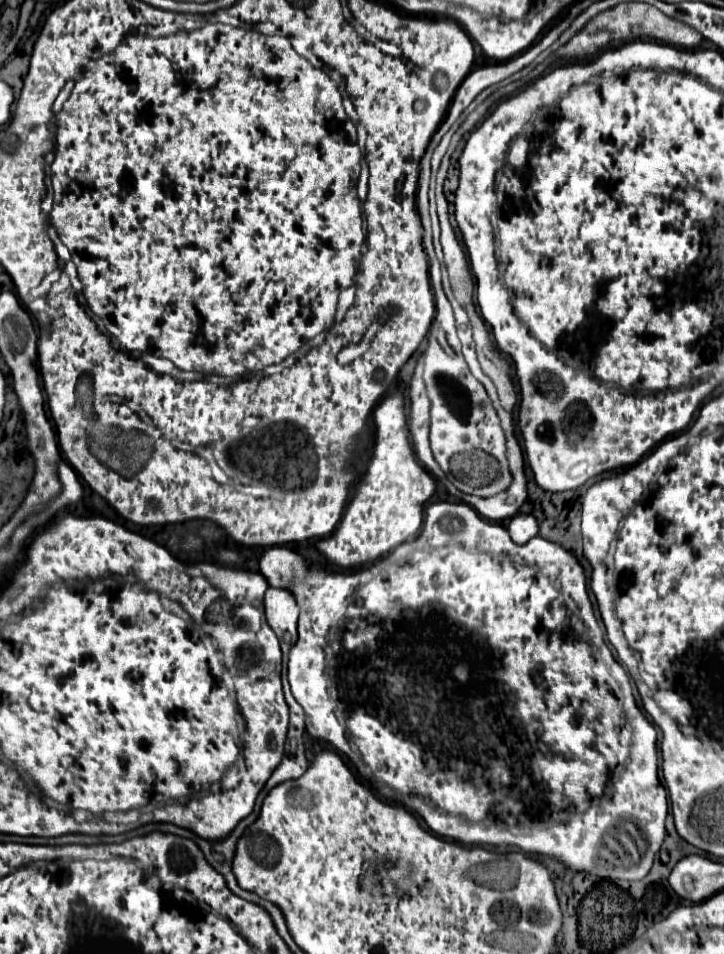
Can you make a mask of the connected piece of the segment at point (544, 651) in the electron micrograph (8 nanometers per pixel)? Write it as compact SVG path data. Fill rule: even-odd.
M439 501L430 504L430 506L426 506L426 518L424 518L424 528L422 528L422 536L420 536L420 538L416 538L414 542L402 544L402 548L396 548L390 556L386 556L386 558L382 558L382 560L378 560L378 562L374 562L370 568L364 568L364 570L360 570L360 572L356 572L356 574L351 574L349 572L331 574L314 563L312 563L312 566L308 566L298 554L294 554L294 552L288 550L288 548L268 548L268 550L264 552L264 556L262 556L262 560L260 560L260 572L266 576L266 580L268 580L270 586L292 590L292 594L294 594L294 598L296 598L296 602L298 602L298 606L300 606L300 620L298 620L298 634L300 634L300 636L298 636L298 642L294 644L294 648L292 648L292 652L290 652L290 662L288 662L288 682L290 682L290 686L292 686L292 694L294 694L296 702L298 702L298 704L304 708L304 712L306 712L306 730L308 730L308 734L314 736L314 738L318 738L318 740L324 740L324 742L332 744L334 748L338 748L340 752L344 752L344 754L350 758L350 762L358 768L358 772L360 772L366 780L370 780L372 786L374 786L380 794L386 794L386 792L388 792L388 798L390 798L390 800L394 800L396 796L402 798L402 800L404 800L404 798L406 798L406 800L412 800L412 810L418 812L418 814L426 820L426 824L428 824L436 834L446 836L446 838L452 838L452 840L458 840L458 842L462 842L462 844L508 844L508 846L520 848L522 852L536 852L536 854L546 854L546 856L558 858L558 860L564 862L568 868L574 868L574 870L586 870L588 874L602 876L602 878L612 878L612 880L614 880L614 878L620 878L620 880L642 880L642 878L650 872L652 862L654 862L654 856L656 856L656 852L660 850L662 840L664 840L664 834L666 834L666 830L664 830L664 820L666 820L669 809L667 790L660 784L658 778L658 760L660 760L660 752L658 752L657 744L658 732L657 728L652 726L652 722L648 722L646 716L636 708L629 674L624 670L624 667L613 658L610 649L604 641L603 631L594 615L592 602L590 602L590 598L588 598L584 570L582 570L582 566L578 564L578 560L576 560L570 552L566 552L562 546L558 546L558 544L554 544L554 542L548 542L548 540L544 540L544 538L532 538L528 544L518 546L518 544L512 542L512 538L510 538L510 534L506 532L506 528L502 528L499 523L493 522L493 524L491 524L490 522L485 521L474 508L466 503ZM350 600L352 600L354 608L358 608L354 614L350 614L352 624L346 626L346 628L342 630L342 634L340 634L336 640L332 640L332 644L330 644L334 650L338 648L336 654L340 656L340 682L334 682L334 684L332 684L332 682L328 682L328 680L324 678L324 660L326 660L326 652L324 652L324 650L326 650L326 644L330 642L330 638L334 638L334 636L338 634L338 626L340 626L340 622L346 618L348 606L352 606ZM602 834L604 834L604 848L606 848L608 844L614 844L615 846L616 838L618 842L620 842L626 850L630 850L630 852L636 850L636 846L642 844L642 838L648 842L648 848L646 848L644 856L640 856L638 862L634 860L634 866L630 866L630 868L624 868L624 870L594 870L598 858L600 858L600 856L602 856L602 858L606 856L606 852L602 852Z

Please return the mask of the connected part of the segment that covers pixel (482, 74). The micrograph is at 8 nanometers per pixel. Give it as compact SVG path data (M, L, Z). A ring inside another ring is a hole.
M534 46L530 50L522 53L516 58L511 58L504 64L496 64L496 66L484 66L484 68L478 68L474 72L470 72L466 76L466 80L462 82L462 86L456 90L454 94L454 100L452 100L452 106L450 106L450 116L456 120L462 110L484 90L488 88L490 84L496 84L508 76L512 76L514 72L520 71L525 66L531 64L540 52L544 50L546 46Z

